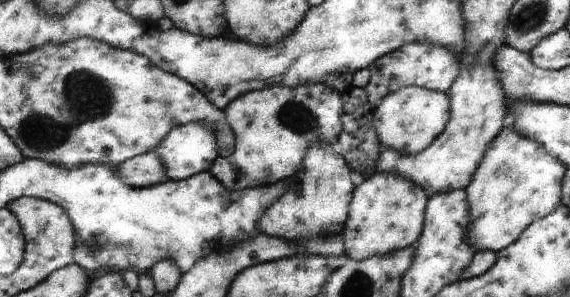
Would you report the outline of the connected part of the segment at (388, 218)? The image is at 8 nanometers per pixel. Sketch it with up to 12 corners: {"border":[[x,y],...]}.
{"border":[[373,172],[352,196],[341,233],[360,261],[411,247],[428,193]]}

